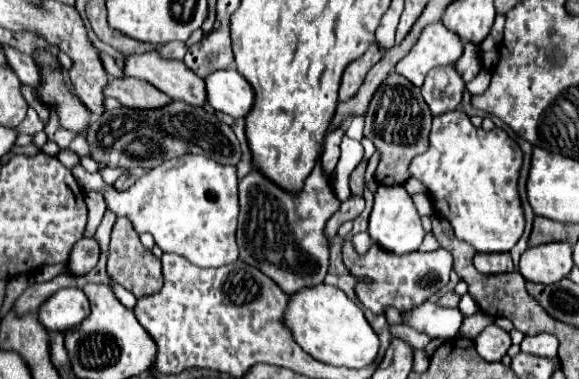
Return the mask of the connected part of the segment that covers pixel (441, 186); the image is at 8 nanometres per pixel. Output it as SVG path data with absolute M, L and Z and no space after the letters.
M453 110L433 118L429 148L427 152L411 160L409 174L419 182L423 182L433 202L433 214L445 218L453 226L455 238L467 242L477 252L509 252L525 230L525 214L517 190L521 164L523 164L523 152L503 128L497 126L493 130L475 128L465 112Z

